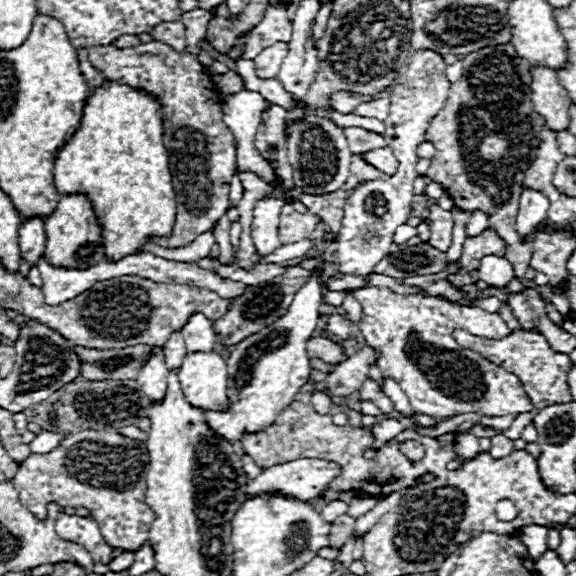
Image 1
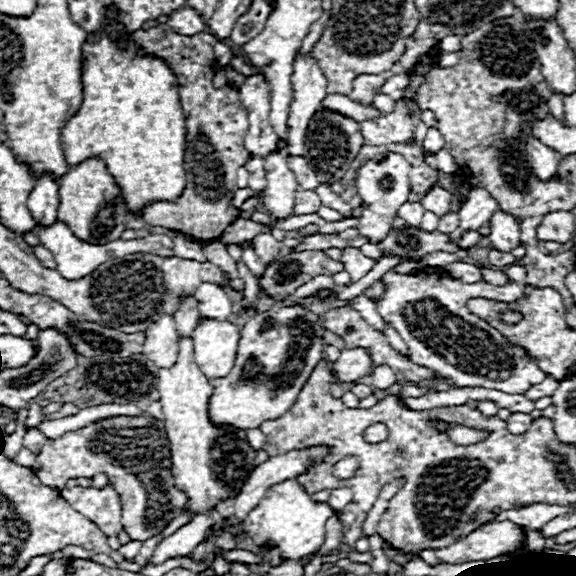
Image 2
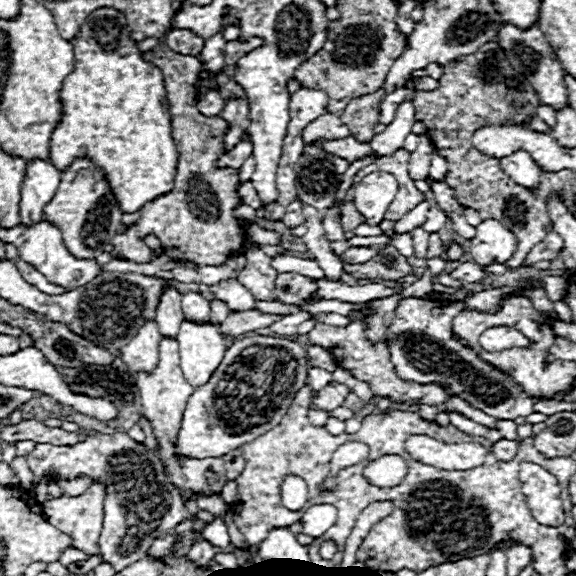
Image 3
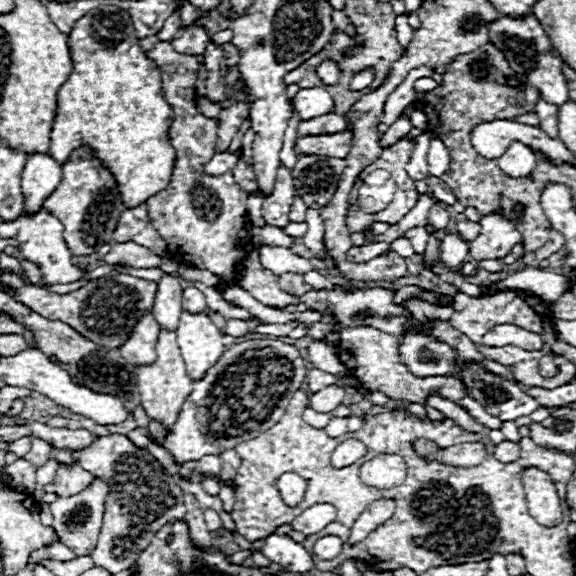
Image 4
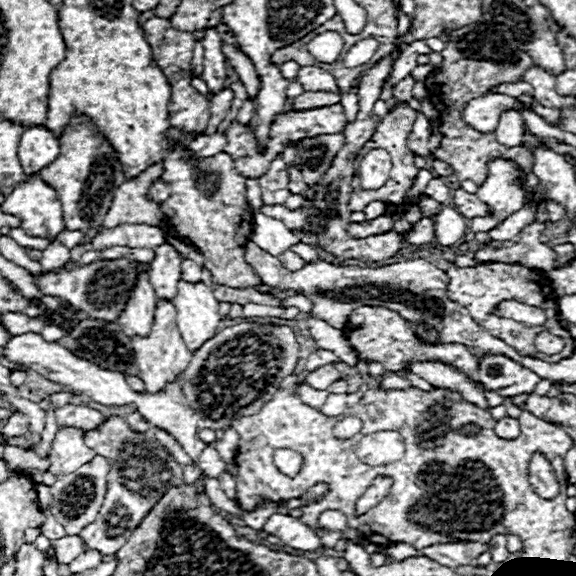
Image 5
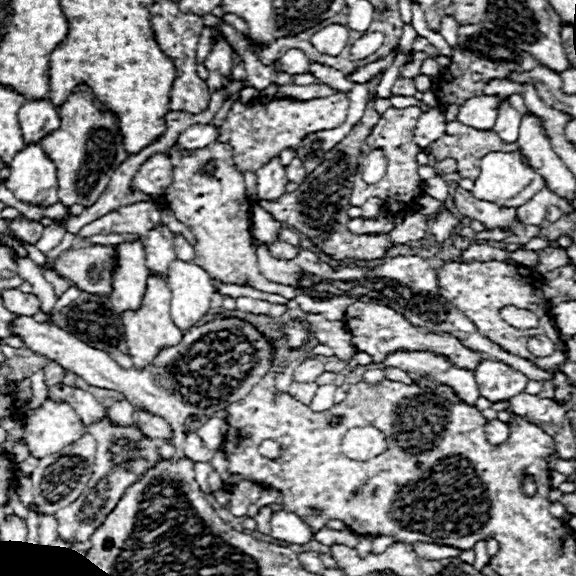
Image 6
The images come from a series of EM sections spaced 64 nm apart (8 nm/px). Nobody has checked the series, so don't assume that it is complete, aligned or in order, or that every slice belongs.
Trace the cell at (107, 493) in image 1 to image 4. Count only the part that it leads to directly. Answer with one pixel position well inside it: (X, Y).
(144, 497)

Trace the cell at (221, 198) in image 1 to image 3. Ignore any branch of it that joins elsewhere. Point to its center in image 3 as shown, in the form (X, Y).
(196, 221)

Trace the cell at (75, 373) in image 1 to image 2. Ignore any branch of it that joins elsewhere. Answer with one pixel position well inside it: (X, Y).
(56, 357)

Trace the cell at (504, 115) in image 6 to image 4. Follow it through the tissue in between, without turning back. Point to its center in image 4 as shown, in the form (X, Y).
(518, 161)

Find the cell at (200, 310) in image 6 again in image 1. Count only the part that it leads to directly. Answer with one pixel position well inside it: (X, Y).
(204, 378)

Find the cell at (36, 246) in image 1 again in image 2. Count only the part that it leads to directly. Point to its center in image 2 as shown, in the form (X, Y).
(43, 201)

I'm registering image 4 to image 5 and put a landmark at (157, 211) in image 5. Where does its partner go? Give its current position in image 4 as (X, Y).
(159, 233)

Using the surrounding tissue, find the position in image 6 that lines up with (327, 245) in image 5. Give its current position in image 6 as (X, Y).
(322, 238)

